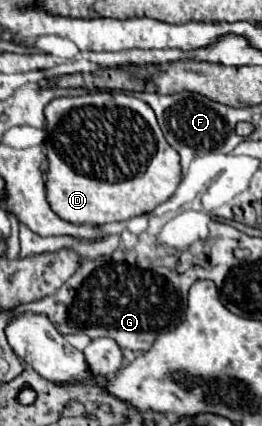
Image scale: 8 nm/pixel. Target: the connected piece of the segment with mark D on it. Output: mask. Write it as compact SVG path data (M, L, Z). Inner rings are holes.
M97 91L79 97L57 97L47 109L47 201L51 209L73 225L103 225L145 215L173 197L181 183L179 153L163 137L155 113L137 97L121 91Z

